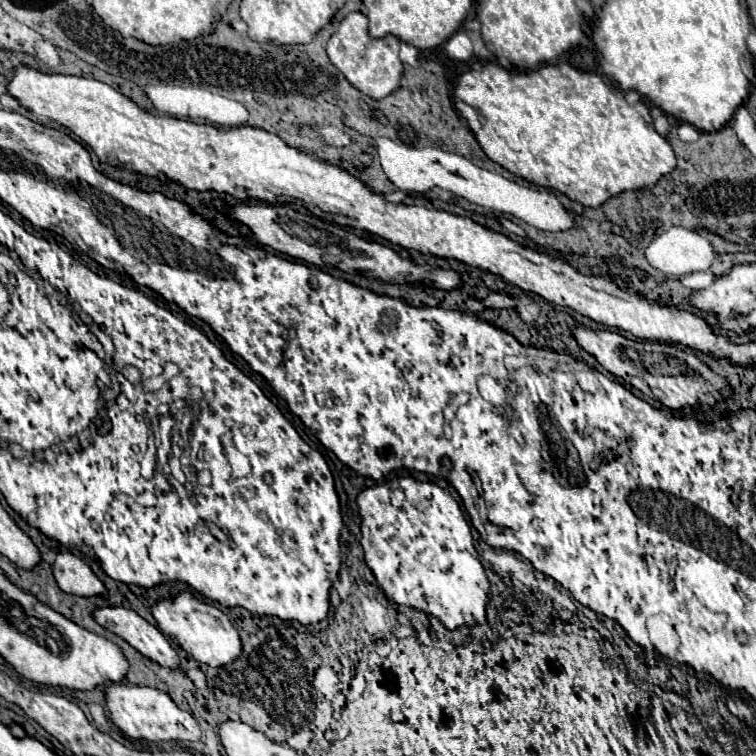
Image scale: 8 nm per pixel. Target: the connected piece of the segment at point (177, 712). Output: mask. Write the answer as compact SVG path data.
M111 682L105 690L105 704L115 726L119 726L129 738L143 738L151 742L161 740L183 740L197 742L201 740L201 728L197 720L181 710L167 692L161 692L151 686L135 686L129 682Z

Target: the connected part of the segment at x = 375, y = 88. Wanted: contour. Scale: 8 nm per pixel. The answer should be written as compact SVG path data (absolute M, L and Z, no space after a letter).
M351 12L343 18L341 26L327 42L327 56L331 64L337 66L359 92L373 100L389 96L399 86L403 74L403 64L399 60L399 38L395 36L385 36L379 40L369 38L367 18L361 12Z

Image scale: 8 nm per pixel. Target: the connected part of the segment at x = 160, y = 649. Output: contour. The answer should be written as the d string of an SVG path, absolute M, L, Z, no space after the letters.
M101 606L93 610L93 618L103 628L127 640L135 650L139 650L149 660L169 668L179 666L177 652L169 644L169 640L159 632L159 628L149 624L135 610L123 606Z

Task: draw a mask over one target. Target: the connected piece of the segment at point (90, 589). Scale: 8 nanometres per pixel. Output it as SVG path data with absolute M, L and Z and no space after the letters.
M55 550L55 554L57 558L51 564L51 570L63 592L75 596L105 594L105 586L93 574L93 570L87 566L85 560L71 554L69 550Z

